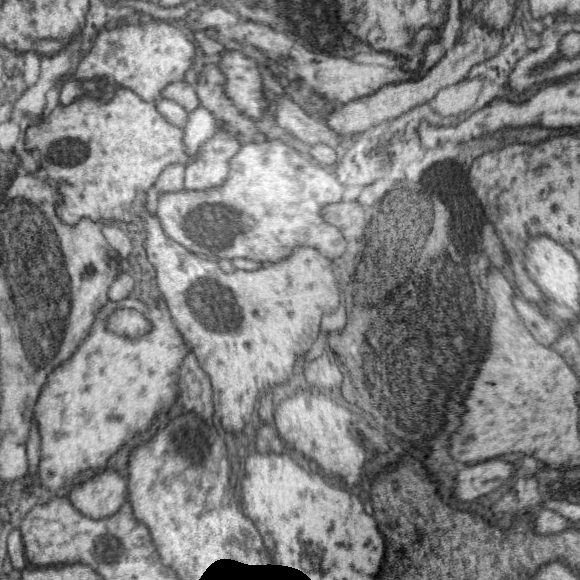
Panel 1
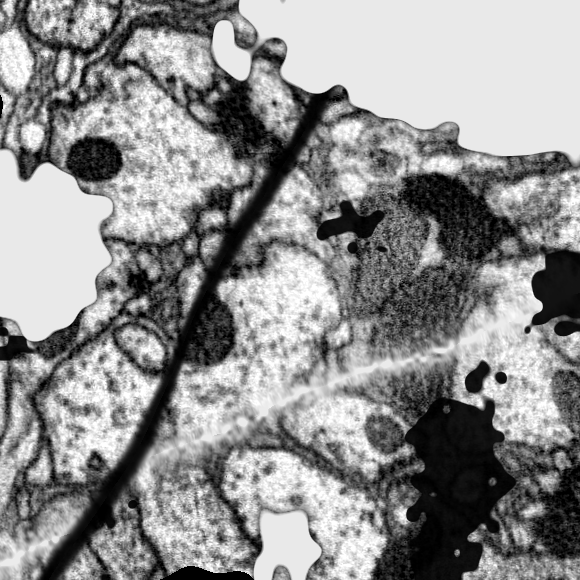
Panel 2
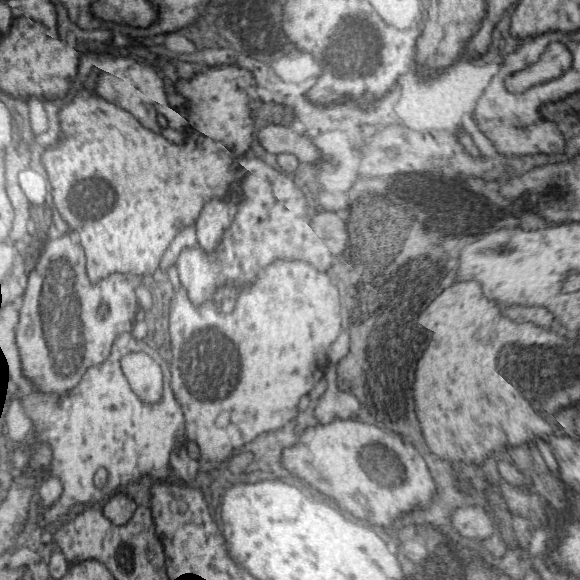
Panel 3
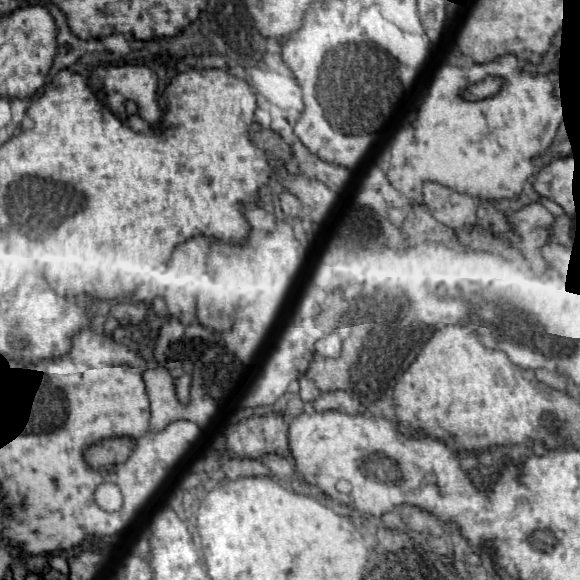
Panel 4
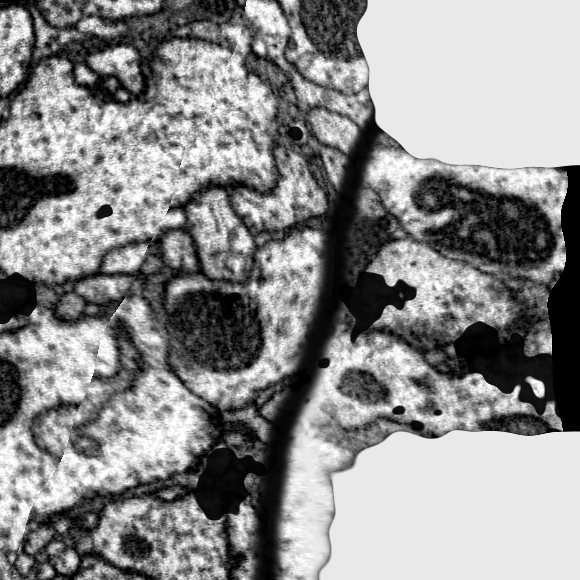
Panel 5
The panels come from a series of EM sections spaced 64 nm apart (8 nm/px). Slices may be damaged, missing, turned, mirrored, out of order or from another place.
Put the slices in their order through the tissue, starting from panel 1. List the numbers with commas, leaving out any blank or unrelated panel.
1, 2, 3, 4, 5

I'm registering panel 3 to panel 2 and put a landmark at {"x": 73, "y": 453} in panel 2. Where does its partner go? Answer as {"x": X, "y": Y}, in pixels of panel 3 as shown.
{"x": 82, "y": 471}

